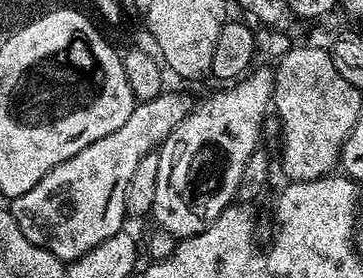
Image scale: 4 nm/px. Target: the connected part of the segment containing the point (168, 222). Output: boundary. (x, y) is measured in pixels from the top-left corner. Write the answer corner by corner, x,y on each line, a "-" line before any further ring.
254,67
252,71
248,73
244,78
238,79
236,83
234,83
232,86
225,86
222,88
225,88
222,90
222,92
213,92
210,94
209,97
206,98
205,101
202,102
201,105
190,107
189,112
187,115
183,118
183,122
179,122
179,126
175,126
175,130
171,130
171,134
167,139
164,140
163,143
161,143
161,147
159,151
157,152
157,157
159,158
159,178
155,178
155,202
153,203
153,211
151,213
152,219
157,219
157,222
155,222
157,228
162,228
163,230
167,230
170,232
172,236
176,236
178,238
184,238
187,236
194,236
195,234
199,234
203,230
207,230
207,226
211,226
211,222
215,222
215,218
219,218
219,214
223,214
223,210
225,208
230,207
234,203
235,197
237,195
237,187
239,186
239,178
243,178
243,166
247,166
247,158
251,158
251,154
253,152
258,151
259,144
257,144
257,124
261,123
265,118
265,111
270,111
271,105
273,103
273,74
274,69
272,67
269,68
257,68

